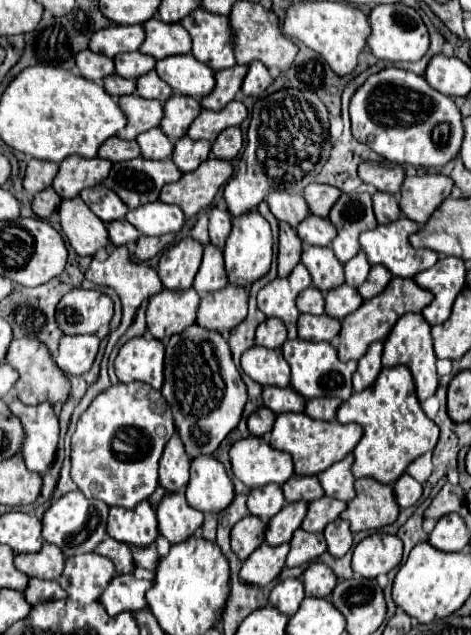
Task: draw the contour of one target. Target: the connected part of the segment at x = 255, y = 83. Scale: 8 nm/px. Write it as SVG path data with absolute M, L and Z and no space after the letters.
M249 62L249 72L243 80L243 94L247 96L259 96L269 84L273 82L273 78L269 76L265 64L261 62Z

